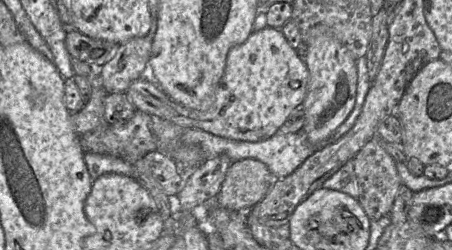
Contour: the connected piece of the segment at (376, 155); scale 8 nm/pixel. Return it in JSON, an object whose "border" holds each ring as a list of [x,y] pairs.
{"border":[[[375,134],[353,157],[354,174],[358,186],[357,200],[368,218],[378,220],[389,215],[401,180],[393,157],[379,143]]]}

